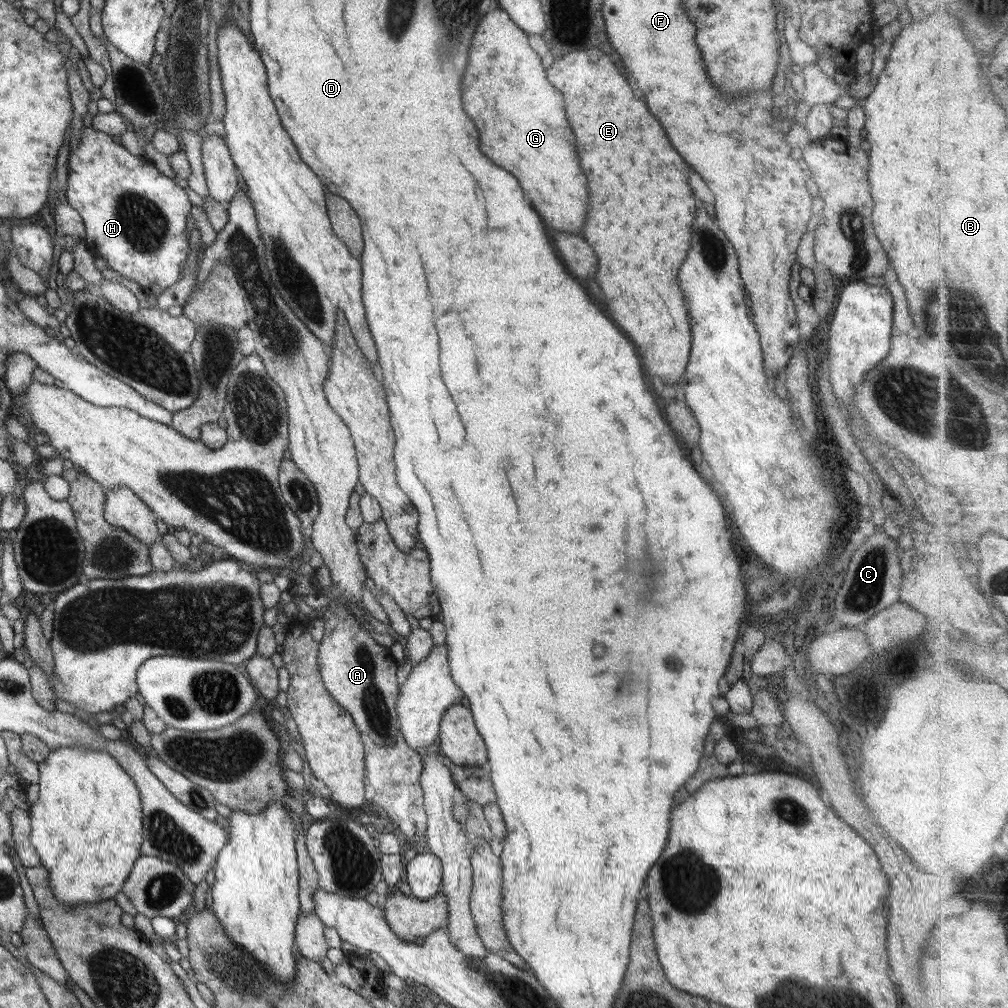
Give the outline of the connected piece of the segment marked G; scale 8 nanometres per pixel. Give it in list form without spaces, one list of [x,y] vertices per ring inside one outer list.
[[[500,9],[487,12],[479,20],[469,48],[469,62],[461,82],[461,98],[465,114],[475,122],[479,132],[479,150],[499,168],[513,174],[527,192],[541,220],[557,230],[579,234],[587,212],[587,180],[579,168],[575,154],[575,138],[567,126],[561,94],[545,80],[539,56],[527,43],[527,36]]]

